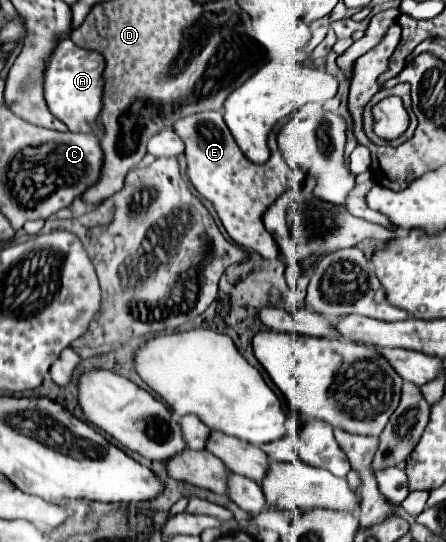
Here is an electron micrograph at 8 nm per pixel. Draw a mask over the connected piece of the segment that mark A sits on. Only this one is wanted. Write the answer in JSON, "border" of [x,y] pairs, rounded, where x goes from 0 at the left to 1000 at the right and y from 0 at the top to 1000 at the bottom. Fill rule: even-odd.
{"border":[[[132,77],[101,133],[101,185],[123,218],[132,218],[159,244],[204,244],[204,221],[217,221],[231,185],[231,103],[191,89],[173,89],[164,77]]]}

